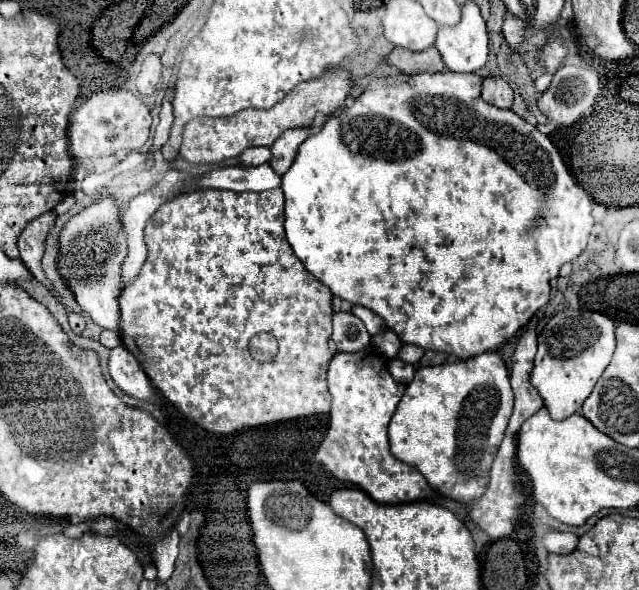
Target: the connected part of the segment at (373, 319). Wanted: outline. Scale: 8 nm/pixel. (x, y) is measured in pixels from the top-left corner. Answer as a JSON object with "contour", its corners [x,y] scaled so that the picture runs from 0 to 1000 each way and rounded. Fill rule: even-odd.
{"contour":[[[552,519],[552,532],[556,532],[562,542],[568,542],[568,549],[574,553],[574,559],[577,559],[581,569],[587,569],[587,566],[593,566],[593,563],[599,563],[599,559],[606,556],[606,553],[599,549],[599,539],[590,536],[587,529],[581,529],[577,522]]]}

